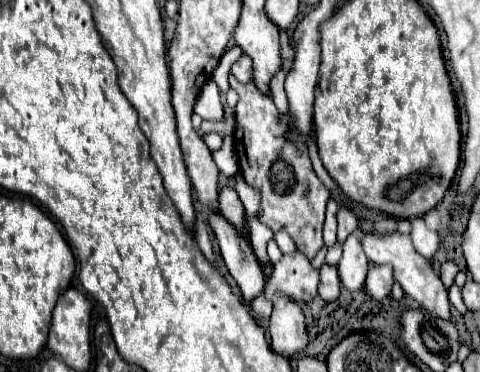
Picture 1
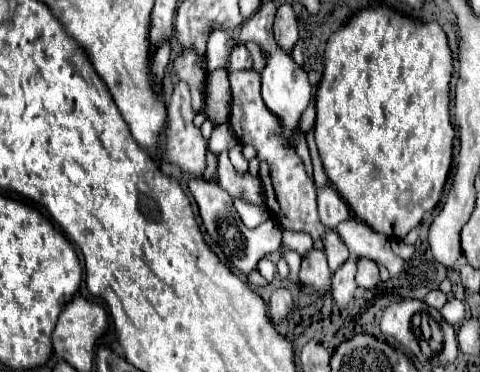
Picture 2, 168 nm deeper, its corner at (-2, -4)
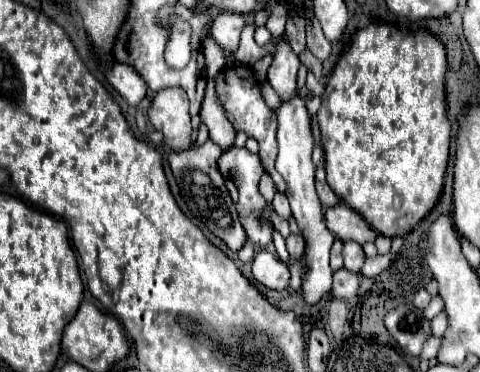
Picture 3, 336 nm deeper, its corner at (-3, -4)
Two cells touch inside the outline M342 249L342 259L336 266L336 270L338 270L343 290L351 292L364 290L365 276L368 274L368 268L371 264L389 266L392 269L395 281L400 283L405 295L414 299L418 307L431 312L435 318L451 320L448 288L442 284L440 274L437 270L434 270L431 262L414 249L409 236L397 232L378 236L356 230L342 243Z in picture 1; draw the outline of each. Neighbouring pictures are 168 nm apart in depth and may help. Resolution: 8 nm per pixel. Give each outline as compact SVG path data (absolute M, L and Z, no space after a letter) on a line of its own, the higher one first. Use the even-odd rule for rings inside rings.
M356 230L354 233L358 239L370 264L389 266L392 269L395 281L400 283L405 295L415 300L418 307L431 312L435 318L451 320L450 300L448 299L448 288L444 287L440 280L440 274L434 270L431 262L413 247L412 240L407 235L400 233L378 236L376 234L363 233Z
M354 233L350 234L342 243L342 249L342 259L336 266L341 288L351 292L364 290L365 276L371 264L362 249L360 239Z

